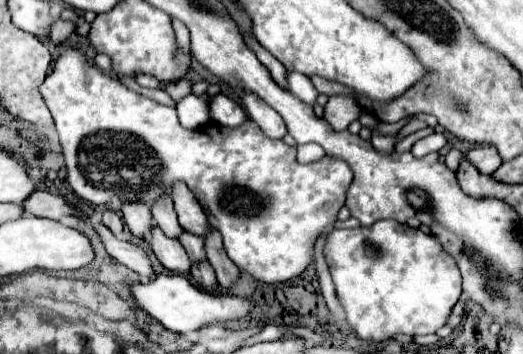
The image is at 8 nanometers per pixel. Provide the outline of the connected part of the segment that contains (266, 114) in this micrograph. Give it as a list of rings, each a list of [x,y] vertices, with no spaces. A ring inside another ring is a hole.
[[[241,95],[241,99],[249,113],[249,119],[253,119],[269,139],[285,137],[287,127],[283,123],[281,115],[277,115],[277,111],[273,111],[267,103],[261,103],[261,99],[257,99],[253,95]]]

